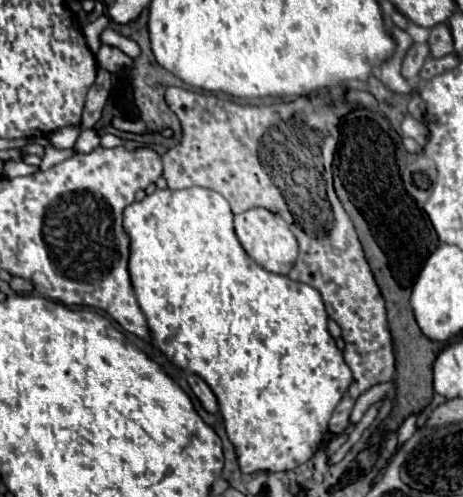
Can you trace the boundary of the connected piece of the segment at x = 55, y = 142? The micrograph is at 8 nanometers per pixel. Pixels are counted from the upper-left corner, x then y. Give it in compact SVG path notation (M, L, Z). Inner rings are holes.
M76 125L76 127L62 127L60 131L52 131L52 135L50 135L52 147L56 147L56 149L74 147L74 143L76 143L80 133L82 133L80 125Z

